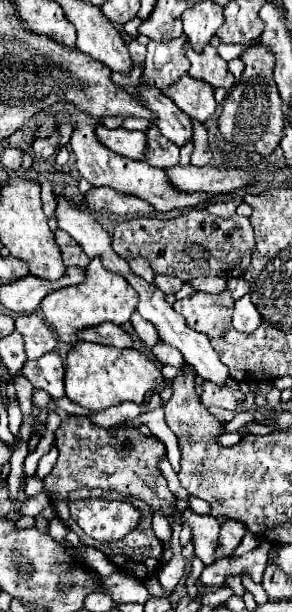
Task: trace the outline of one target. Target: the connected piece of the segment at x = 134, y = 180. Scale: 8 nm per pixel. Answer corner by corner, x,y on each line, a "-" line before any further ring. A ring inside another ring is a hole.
84,119
84,121
78,121
74,133
72,133
72,139
70,139
70,145
72,145
72,151
76,155
76,167
80,171
80,175
92,183
94,187
112,187
116,191
122,191
122,193
132,193
148,203
154,205
154,209
158,211
170,211
170,209
184,209
184,207
194,207
194,205
202,205
210,199
210,195
206,193
182,193
182,191
176,191
172,189
172,185
168,183
168,177
162,169
156,169
156,167
150,167
148,163
144,161
132,161
132,159
126,159
126,157
120,157
116,153
112,153
110,149
106,149
94,135
94,127
96,127
98,121
94,119

